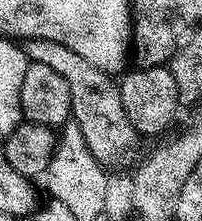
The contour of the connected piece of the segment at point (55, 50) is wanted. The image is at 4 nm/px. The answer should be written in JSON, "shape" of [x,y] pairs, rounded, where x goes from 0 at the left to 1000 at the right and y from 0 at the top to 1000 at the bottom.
{"shape":[[[168,176],[114,190],[114,231],[144,281],[183,276],[248,303],[272,335],[327,357],[347,394],[351,534],[386,548],[426,661],[500,756],[594,747],[673,674],[683,606],[604,484],[604,430],[579,353],[559,335],[465,303],[431,267],[406,267],[386,231],[307,213],[238,176]]]}

